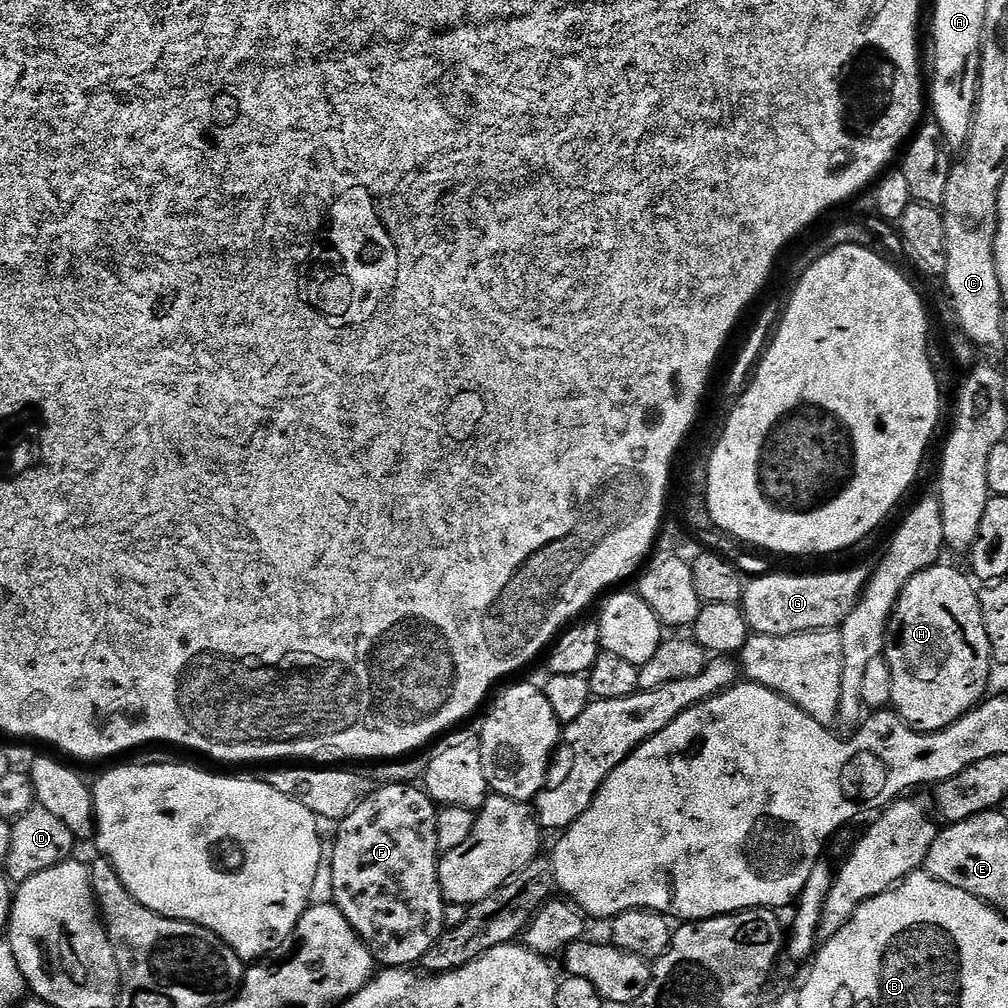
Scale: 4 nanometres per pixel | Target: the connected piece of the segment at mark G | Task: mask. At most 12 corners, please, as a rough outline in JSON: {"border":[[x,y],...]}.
{"border":[[788,572],[744,584],[758,636],[836,630],[869,573]]}

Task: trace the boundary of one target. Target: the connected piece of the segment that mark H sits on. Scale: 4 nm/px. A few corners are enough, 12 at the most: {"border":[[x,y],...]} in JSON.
{"border":[[967,571],[906,582],[883,657],[891,707],[942,730],[986,696],[990,642]]}

